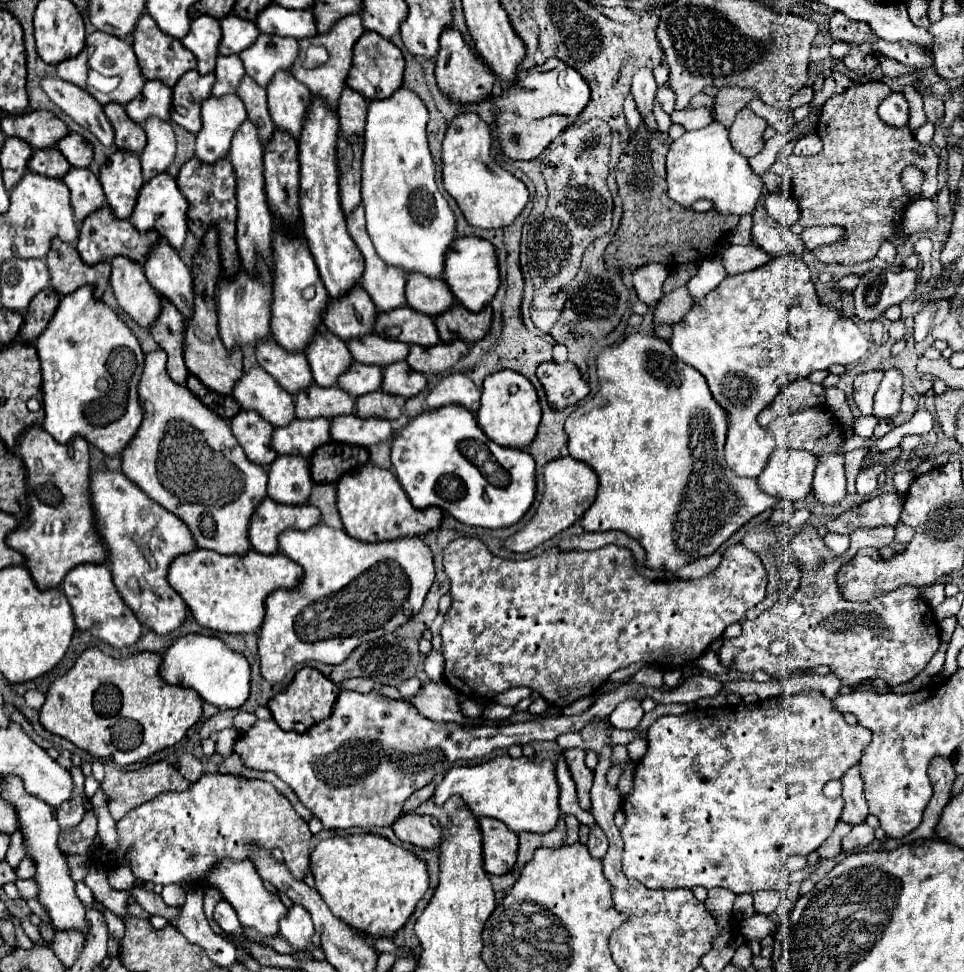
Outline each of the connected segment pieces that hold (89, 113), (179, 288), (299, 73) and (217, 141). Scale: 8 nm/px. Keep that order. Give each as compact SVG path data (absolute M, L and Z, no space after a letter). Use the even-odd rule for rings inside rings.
M58 76L44 78L40 86L62 112L66 112L82 128L90 130L104 146L114 144L114 128L104 114L104 106L88 92L70 82L60 80Z
M160 240L148 254L144 272L150 286L168 302L172 302L184 318L192 314L192 270L180 260L176 250L170 248L166 240Z
M346 16L342 18L328 34L318 34L310 40L300 40L300 56L296 60L296 64L292 66L290 74L302 82L310 94L314 98L320 98L324 100L324 104L330 108L330 110L336 110L338 108L338 98L340 98L340 92L346 88L346 76L348 76L348 70L352 66L352 56L354 56L354 44L358 42L358 38L364 34L364 26L362 26L362 18L360 16ZM310 46L324 46L328 50L328 60L324 64L318 64L318 66L312 66L312 68L304 68L304 58L306 58L306 50Z
M236 94L202 102L202 130L196 134L196 158L216 164L228 158L234 132L246 120L246 108Z

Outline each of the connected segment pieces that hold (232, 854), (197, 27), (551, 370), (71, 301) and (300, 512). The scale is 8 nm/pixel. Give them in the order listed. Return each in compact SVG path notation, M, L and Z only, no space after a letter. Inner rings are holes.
M204 774L184 792L164 792L156 796L156 800L150 800L148 804L134 808L132 812L128 812L128 816L116 822L116 832L118 832L116 850L106 850L104 846L98 846L92 852L92 864L102 868L112 868L112 864L118 866L128 864L138 880L160 886L180 884L180 882L200 886L206 880L208 872L216 868L216 862L250 860L258 848L266 850L280 848L284 854L284 864L288 866L288 870L296 880L304 880L312 872L310 866L312 832L308 830L308 824L300 820L300 816L296 816L294 808L280 792L264 780L252 780L234 774Z
M200 16L192 22L188 36L182 40L182 44L198 58L198 72L202 76L212 74L216 68L220 36L220 22L212 16Z
M544 362L538 366L536 376L546 390L550 408L574 406L590 392L588 384L580 378L580 372L572 362Z
M82 286L64 296L44 334L34 342L42 364L42 392L44 392L44 430L60 444L74 438L84 438L106 456L120 456L136 436L142 424L142 406L138 404L138 384L144 368L144 354L130 328L104 302L92 296L92 286Z
M264 498L260 508L256 508L250 522L250 544L260 554L278 552L278 536L284 530L310 530L320 524L322 514L314 506L286 506L272 498Z

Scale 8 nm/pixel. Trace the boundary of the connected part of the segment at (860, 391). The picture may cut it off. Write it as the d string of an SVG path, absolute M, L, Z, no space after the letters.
M880 370L862 372L856 376L856 380L854 380L854 402L858 404L862 414L872 412L874 394L876 394L876 388L878 388L882 376L884 376L884 372L880 372Z

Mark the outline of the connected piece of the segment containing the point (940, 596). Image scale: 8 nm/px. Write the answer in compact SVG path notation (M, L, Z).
M936 582L936 584L926 586L926 588L922 590L922 596L924 596L924 600L928 602L930 608L936 608L936 606L942 604L944 598L946 598L946 594L944 594L944 582Z

